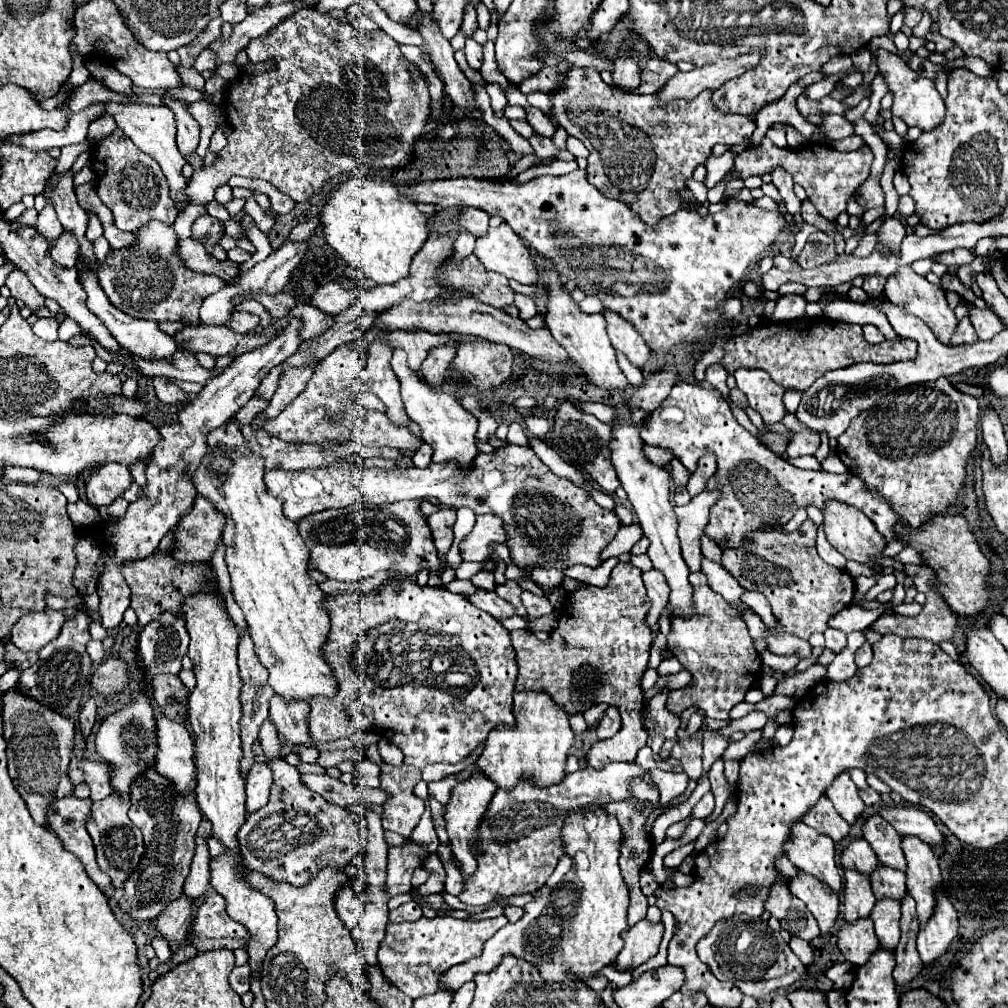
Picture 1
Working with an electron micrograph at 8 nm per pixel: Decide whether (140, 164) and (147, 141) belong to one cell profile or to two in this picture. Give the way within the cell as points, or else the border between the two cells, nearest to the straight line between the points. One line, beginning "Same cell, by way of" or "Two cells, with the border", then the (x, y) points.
Two cells, with the border (118, 127), (139, 147), (141, 152), (151, 156), (153, 160), (159, 163), (163, 174), (168, 180), (171, 198), (176, 203)

